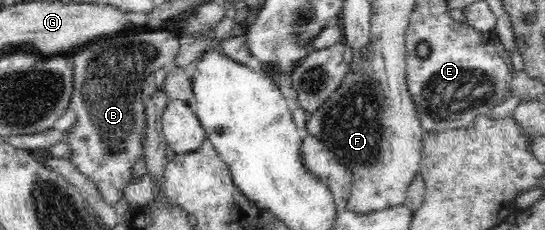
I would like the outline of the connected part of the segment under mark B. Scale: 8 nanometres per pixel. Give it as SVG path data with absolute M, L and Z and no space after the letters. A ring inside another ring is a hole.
M146 30L139 34L123 32L123 36L115 38L97 38L71 54L75 92L72 94L70 106L77 115L77 124L71 128L66 142L71 147L69 159L85 177L99 186L103 200L112 206L122 198L119 191L123 191L125 196L125 187L134 182L133 167L137 156L143 152L146 116L141 110L145 100L142 84L146 77L163 68L165 64L176 62L179 40L179 35L169 30Z

